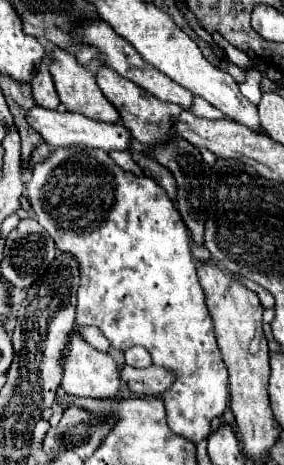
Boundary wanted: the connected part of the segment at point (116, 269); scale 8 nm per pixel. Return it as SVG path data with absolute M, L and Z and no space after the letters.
M72 146L72 148L54 148L50 152L50 156L42 158L40 162L34 164L32 178L26 184L26 196L30 200L30 206L32 206L34 214L36 214L36 220L52 236L54 244L58 246L58 250L66 252L66 254L72 254L72 258L78 262L80 288L78 288L78 304L76 304L76 322L80 326L98 326L104 332L104 336L110 340L110 344L114 348L122 350L122 352L128 350L130 346L144 346L150 352L152 362L156 366L164 366L164 368L176 372L174 386L168 392L162 394L164 404L166 404L166 414L168 414L168 426L172 428L172 432L184 436L186 440L192 440L194 444L198 444L200 440L208 438L208 434L210 434L210 420L214 416L222 416L224 410L226 410L226 404L228 404L228 370L226 370L226 364L224 364L222 354L220 354L218 344L216 344L214 324L212 324L210 312L208 312L208 308L204 304L204 290L200 288L200 282L198 282L196 264L194 264L192 250L190 250L188 230L186 230L178 210L174 208L174 202L164 192L164 188L160 188L148 176L136 176L132 172L124 172L116 162L112 162L112 158L106 152L100 152L100 148Z

